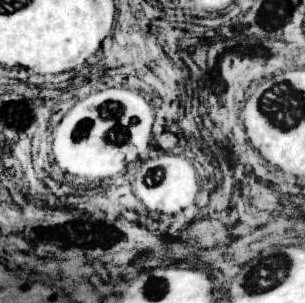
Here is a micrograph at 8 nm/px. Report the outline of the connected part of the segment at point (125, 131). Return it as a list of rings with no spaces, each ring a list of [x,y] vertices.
[[[106,88],[78,100],[54,130],[54,160],[70,176],[102,182],[150,150],[154,110],[138,90]]]

